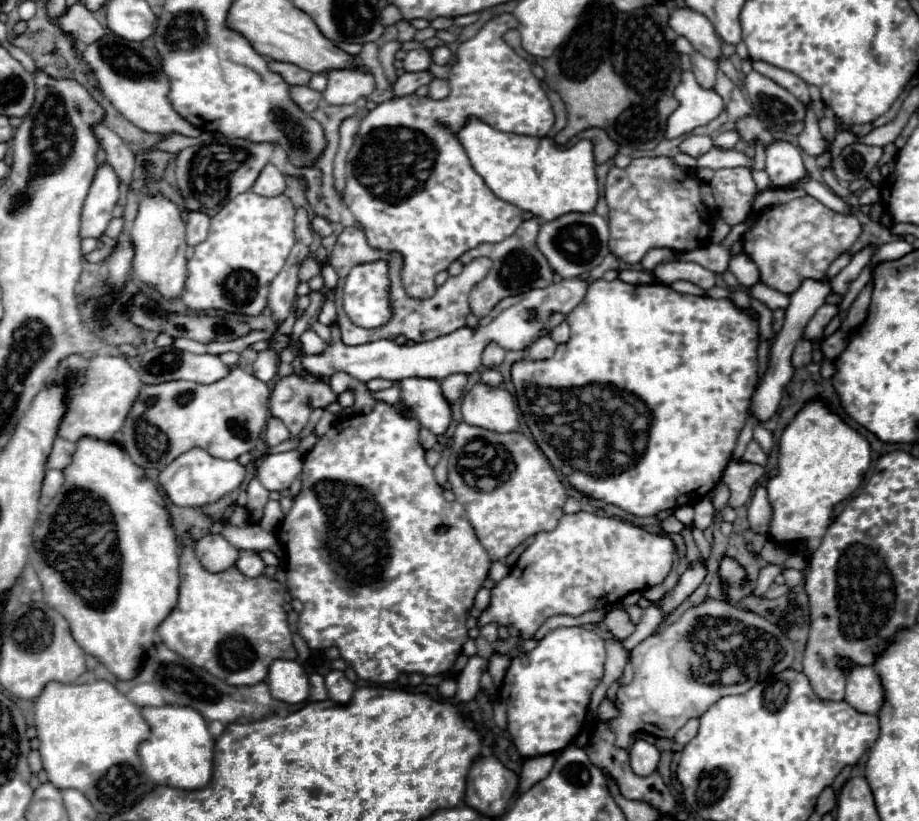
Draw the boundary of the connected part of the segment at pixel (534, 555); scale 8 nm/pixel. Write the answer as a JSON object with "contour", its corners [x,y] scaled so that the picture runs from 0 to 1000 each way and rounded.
{"contour":[[[635,622],[614,627],[603,647],[592,647],[581,654],[581,661],[566,676],[555,700],[535,717],[533,739],[522,749],[520,761],[557,761],[566,769],[570,778],[577,778],[585,769],[585,764],[601,749],[633,749],[649,739],[668,737],[688,720],[701,720],[705,715],[720,710],[731,693],[733,671],[736,661],[729,657],[729,652],[723,649],[707,649],[688,637],[668,630],[651,630],[646,625]]]}

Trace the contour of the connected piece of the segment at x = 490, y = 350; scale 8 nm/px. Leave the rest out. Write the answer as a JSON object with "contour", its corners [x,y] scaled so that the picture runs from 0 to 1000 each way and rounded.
{"contour":[[[533,418],[533,423],[529,423],[529,428],[524,430],[524,445],[531,449],[542,447],[548,440],[548,435],[551,435],[551,428],[540,418]]]}

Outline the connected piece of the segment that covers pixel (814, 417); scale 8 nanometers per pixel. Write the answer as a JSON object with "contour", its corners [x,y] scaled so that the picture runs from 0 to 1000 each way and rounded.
{"contour":[[[881,486],[866,503],[862,515],[853,523],[849,535],[849,554],[847,554],[847,579],[836,586],[836,608],[842,615],[842,632],[838,654],[853,659],[875,659],[881,671],[886,671],[903,639],[903,627],[908,613],[923,608],[938,588],[940,576],[945,574],[949,562],[949,544],[938,527],[923,520],[918,510],[903,501],[901,491],[894,486]]]}

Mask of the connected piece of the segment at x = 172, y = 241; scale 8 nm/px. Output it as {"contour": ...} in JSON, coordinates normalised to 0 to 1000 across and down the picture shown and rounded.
{"contour":[[[155,235],[155,245],[150,250],[150,262],[139,281],[139,289],[148,298],[146,311],[146,335],[161,350],[170,352],[176,364],[192,364],[196,362],[205,325],[202,325],[202,294],[200,294],[200,269],[196,267],[196,255],[176,240],[174,235]]]}

